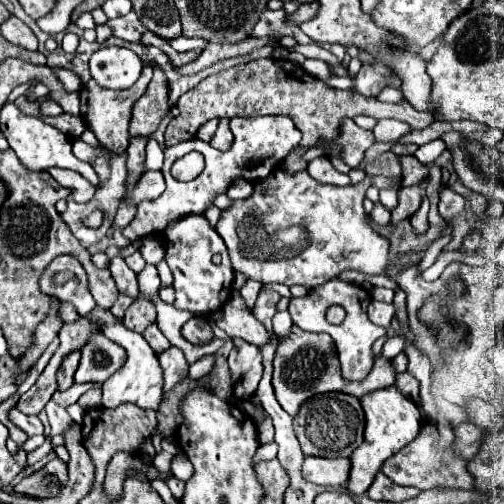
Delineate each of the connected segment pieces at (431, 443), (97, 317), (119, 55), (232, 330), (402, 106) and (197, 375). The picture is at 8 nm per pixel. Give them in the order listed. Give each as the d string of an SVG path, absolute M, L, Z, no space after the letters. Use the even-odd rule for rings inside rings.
M426 419L420 427L418 437L412 443L408 443L408 447L404 447L404 451L398 451L396 455L392 455L390 459L384 461L382 473L398 485L414 485L422 491L432 489L436 485L444 485L444 487L448 485L448 487L454 487L454 489L474 489L476 487L474 481L472 481L474 477L466 469L466 461L456 459L450 453L452 439L454 439L454 433L452 433L450 425Z
M94 307L90 311L90 317L102 325L104 335L110 341L122 345L126 349L126 353L128 353L128 359L126 359L124 367L120 367L112 377L108 377L102 383L102 405L104 407L118 407L120 403L134 403L134 405L140 405L142 409L158 409L158 403L162 399L162 385L164 385L164 381L162 381L162 369L158 365L158 357L152 351L152 347L146 343L146 339L140 333L126 329L106 309Z
M102 47L90 57L92 79L106 89L128 89L142 73L142 59L126 47Z
M232 291L228 303L224 305L224 319L216 323L228 333L228 337L238 337L254 345L262 345L270 339L264 325L252 315L238 291Z
M254 59L246 63L238 63L230 69L214 73L194 89L186 91L176 107L180 107L180 115L174 117L166 127L166 147L176 145L180 141L188 141L196 137L200 125L214 117L254 117L254 115L288 115L296 127L302 131L302 151L291 152L284 159L286 171L300 171L306 169L306 163L301 160L302 155L316 146L322 139L334 139L336 131L344 117L356 115L372 115L376 119L398 119L414 129L428 127L434 117L430 113L416 111L410 103L382 103L374 97L364 97L352 89L332 89L320 79L306 73L302 67L296 67L290 61L280 59Z
M205 356L189 366L189 376L198 380L207 375L214 367L213 356Z

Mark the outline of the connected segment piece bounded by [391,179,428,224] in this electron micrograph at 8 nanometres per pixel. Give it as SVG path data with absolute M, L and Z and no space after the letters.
M428 179L410 187L402 187L398 191L398 205L391 213L391 222L397 224L403 220L409 219L412 213L418 211L424 195L426 195L426 187L428 187Z

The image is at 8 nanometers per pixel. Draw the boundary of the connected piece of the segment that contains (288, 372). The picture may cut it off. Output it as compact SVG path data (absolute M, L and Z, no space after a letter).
M294 327L292 333L278 345L272 385L274 385L274 393L276 393L276 399L282 405L282 409L294 417L298 413L300 405L306 399L310 399L312 395L328 393L328 391L342 391L342 393L348 393L354 397L362 397L370 391L394 385L394 377L396 377L396 371L392 369L390 361L384 359L382 355L378 355L374 361L374 367L366 379L356 381L356 383L346 381L340 375L340 363L336 359L336 349L332 347L332 337L328 333L308 333L308 331L302 331L300 327Z

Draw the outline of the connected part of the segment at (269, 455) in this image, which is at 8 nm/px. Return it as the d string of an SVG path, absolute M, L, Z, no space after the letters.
M275 442L260 445L256 455L254 455L254 463L252 465L258 465L260 461L268 461L268 459L276 459L276 453L278 453L278 445Z

